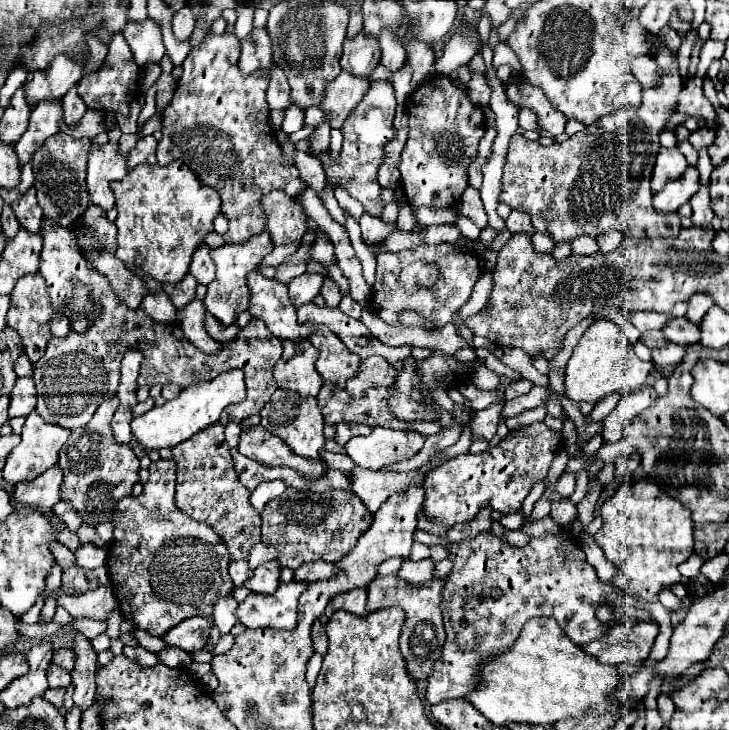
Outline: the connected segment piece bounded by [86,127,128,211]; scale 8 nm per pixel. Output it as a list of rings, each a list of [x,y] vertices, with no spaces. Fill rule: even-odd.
[[[118,127],[108,131],[110,141],[106,145],[92,145],[88,153],[88,171],[86,171],[86,185],[90,203],[96,207],[110,211],[114,209],[114,195],[110,191],[110,183],[122,179],[126,169],[126,159],[118,155],[118,139],[122,131]]]

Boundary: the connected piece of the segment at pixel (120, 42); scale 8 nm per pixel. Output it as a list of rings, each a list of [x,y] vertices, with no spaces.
[[[118,33],[112,37],[110,41],[110,51],[108,51],[108,63],[92,75],[86,75],[80,79],[78,83],[78,95],[84,99],[84,103],[90,109],[108,109],[108,111],[118,111],[118,113],[128,113],[128,105],[130,101],[136,97],[138,91],[138,75],[140,75],[140,67],[134,63],[132,59],[132,51],[126,43],[126,39]]]

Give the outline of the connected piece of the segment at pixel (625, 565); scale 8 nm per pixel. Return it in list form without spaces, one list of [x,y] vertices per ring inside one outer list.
[[[638,479],[632,485],[622,485],[606,499],[600,507],[600,517],[604,525],[594,535],[594,541],[618,569],[612,579],[618,589],[628,595],[638,595],[644,601],[658,601],[658,593],[664,587],[682,581],[678,565],[694,553],[690,511],[686,511],[682,503],[664,495],[664,491],[648,479]]]

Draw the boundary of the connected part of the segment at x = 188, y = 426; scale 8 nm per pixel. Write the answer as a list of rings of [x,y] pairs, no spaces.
[[[234,369],[226,375],[220,375],[218,379],[210,383],[198,383],[194,387],[188,387],[180,393],[178,399],[166,401],[162,407],[154,407],[152,411],[144,413],[142,417],[136,417],[132,421],[134,437],[150,451],[150,449],[162,449],[162,447],[176,447],[178,443],[190,439],[194,433],[214,425],[224,411],[224,407],[232,403],[240,403],[246,397],[244,387],[244,373]]]

